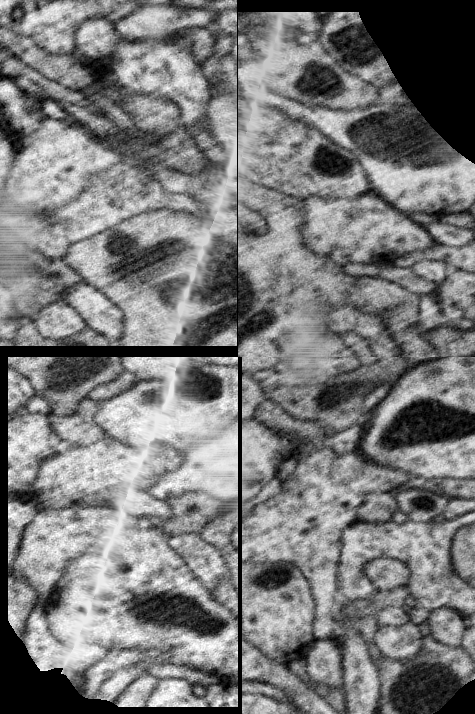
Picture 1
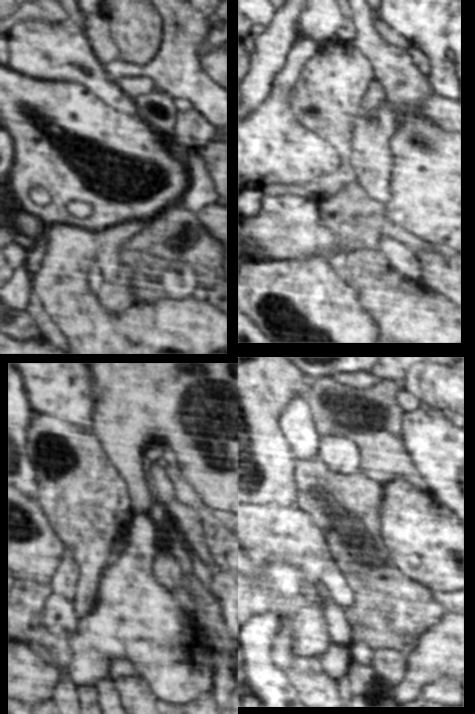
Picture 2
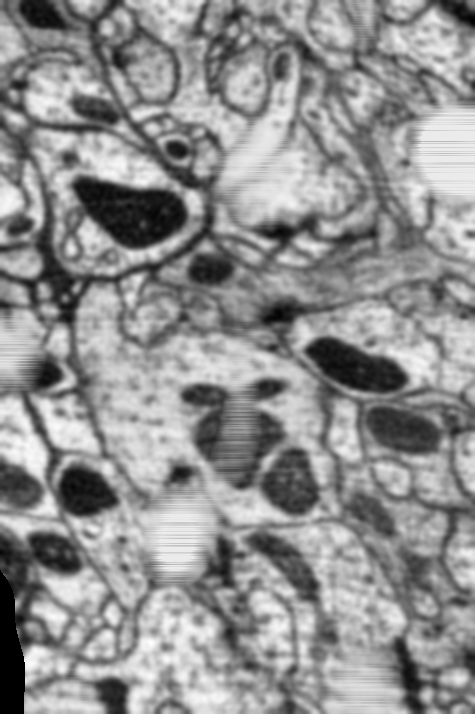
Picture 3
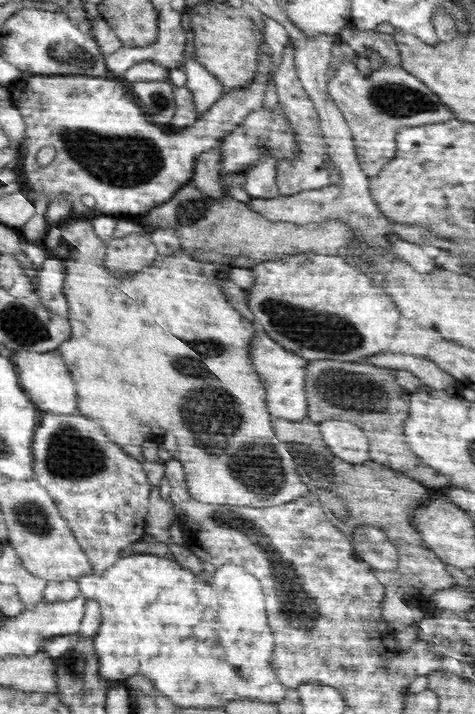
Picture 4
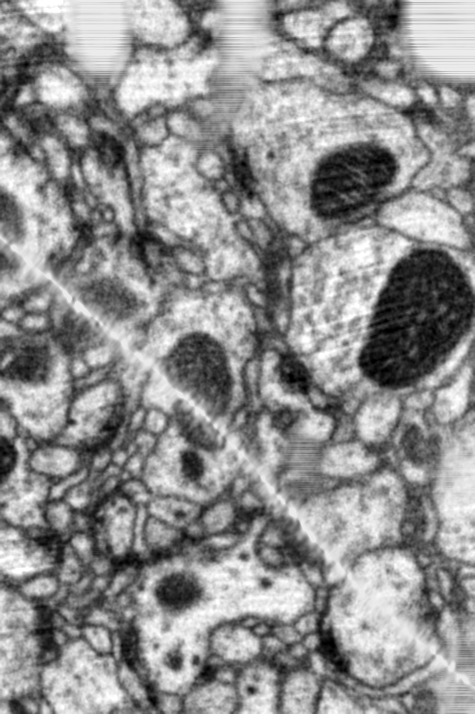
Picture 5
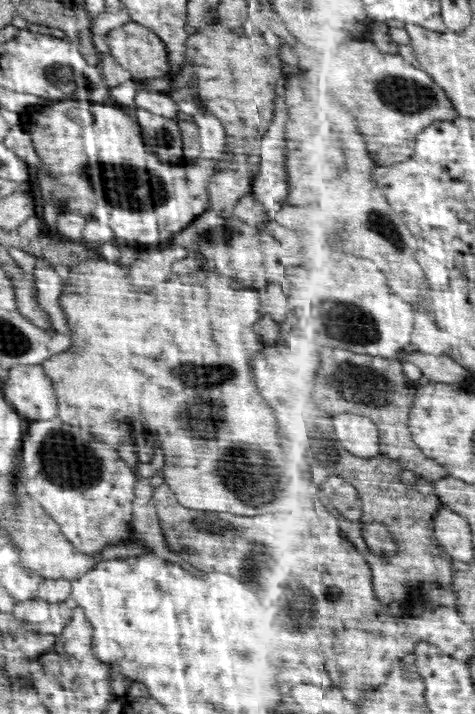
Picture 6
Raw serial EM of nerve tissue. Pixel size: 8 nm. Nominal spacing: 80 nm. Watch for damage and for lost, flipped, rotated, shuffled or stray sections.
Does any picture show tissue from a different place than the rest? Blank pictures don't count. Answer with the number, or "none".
5

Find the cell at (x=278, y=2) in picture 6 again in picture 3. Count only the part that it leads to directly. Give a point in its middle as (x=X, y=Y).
(x=333, y=24)

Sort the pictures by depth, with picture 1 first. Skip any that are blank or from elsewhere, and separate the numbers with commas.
1, 2, 3, 4, 6

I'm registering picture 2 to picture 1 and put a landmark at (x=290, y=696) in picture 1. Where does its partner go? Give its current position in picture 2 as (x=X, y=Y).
(x=369, y=8)

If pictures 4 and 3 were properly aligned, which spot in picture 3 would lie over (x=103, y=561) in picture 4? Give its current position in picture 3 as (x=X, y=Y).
(x=130, y=592)

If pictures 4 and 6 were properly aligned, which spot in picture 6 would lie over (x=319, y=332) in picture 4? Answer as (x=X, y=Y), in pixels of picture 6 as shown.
(x=333, y=324)

